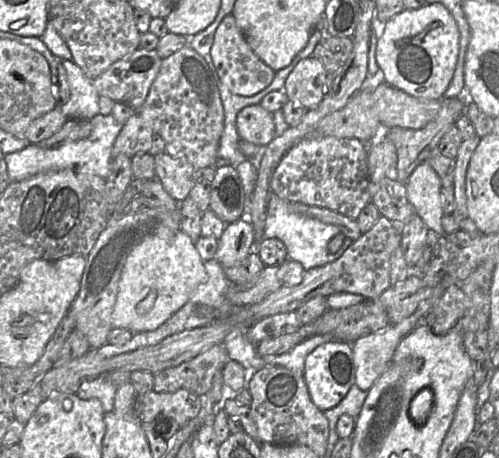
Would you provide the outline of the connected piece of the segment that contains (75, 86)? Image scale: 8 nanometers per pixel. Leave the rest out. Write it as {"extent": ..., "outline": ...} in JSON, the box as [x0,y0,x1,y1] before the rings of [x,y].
{"extent":[59,60,100,120],"outline":[[[62,60],[70,86],[70,98],[59,104],[60,110],[68,119],[91,120],[99,114],[100,95],[94,80],[87,78],[82,69],[72,60]]]}

